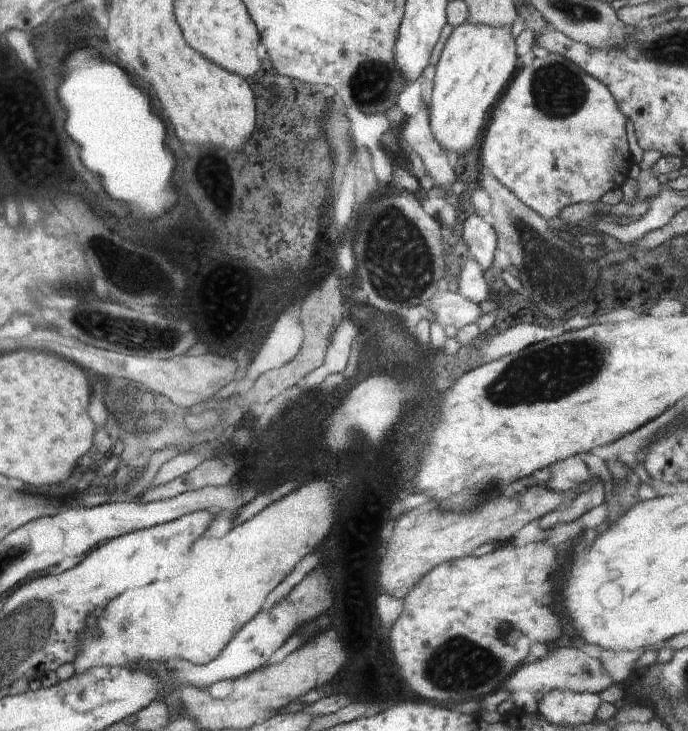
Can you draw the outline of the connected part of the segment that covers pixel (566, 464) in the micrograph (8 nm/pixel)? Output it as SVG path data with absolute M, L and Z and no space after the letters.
M578 455L569 456L566 459L562 459L547 466L549 470L549 479L547 480L547 486L554 491L572 492L579 489L591 476L592 471L584 463L584 460Z

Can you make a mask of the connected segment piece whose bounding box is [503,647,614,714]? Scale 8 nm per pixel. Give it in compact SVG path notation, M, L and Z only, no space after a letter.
M562 647L550 651L545 660L534 664L521 664L504 682L504 689L511 690L511 700L515 708L523 714L537 712L536 692L561 691L591 692L599 694L613 684L612 677L600 663L599 659L590 657L576 647Z

